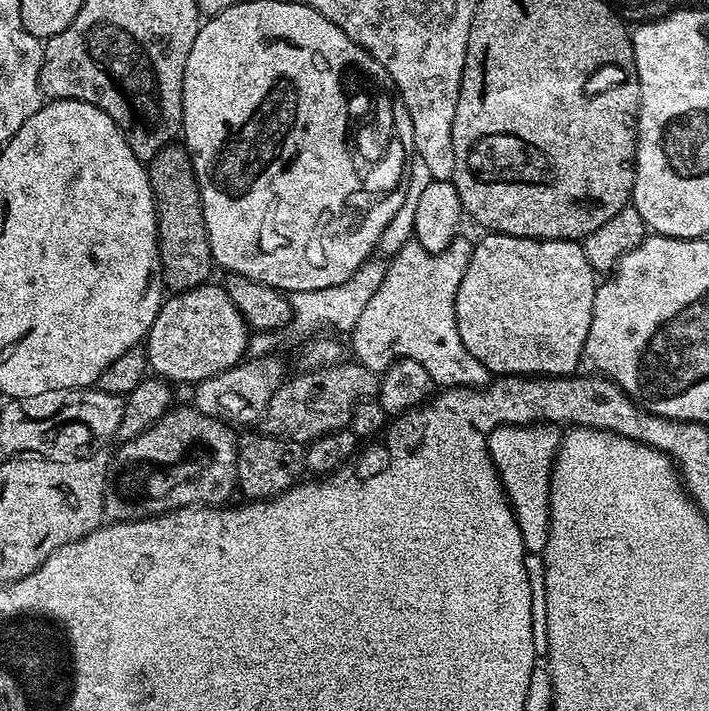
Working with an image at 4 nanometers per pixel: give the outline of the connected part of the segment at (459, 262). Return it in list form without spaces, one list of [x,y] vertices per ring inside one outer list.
[[[413,238],[387,261],[382,286],[378,286],[350,333],[350,352],[359,364],[383,374],[395,360],[414,358],[414,362],[426,366],[433,385],[441,389],[482,388],[489,383],[486,366],[462,346],[454,314],[458,282],[466,274],[473,247],[471,239],[457,238],[446,251],[433,254]]]

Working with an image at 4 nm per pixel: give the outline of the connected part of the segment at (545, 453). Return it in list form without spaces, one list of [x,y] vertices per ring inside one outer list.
[[[502,424],[488,435],[488,452],[515,514],[525,551],[543,553],[549,537],[549,482],[561,438],[557,425]]]

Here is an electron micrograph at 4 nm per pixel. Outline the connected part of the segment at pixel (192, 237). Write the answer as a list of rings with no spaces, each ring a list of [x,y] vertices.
[[[169,146],[163,148],[158,154],[154,154],[152,160],[147,161],[148,181],[152,197],[156,203],[156,237],[160,247],[160,272],[164,275],[164,287],[169,293],[186,292],[196,288],[200,284],[209,283],[213,279],[212,268],[214,261],[208,231],[206,230],[206,218],[202,210],[202,198],[198,178],[194,174],[192,159],[188,149],[183,146]]]

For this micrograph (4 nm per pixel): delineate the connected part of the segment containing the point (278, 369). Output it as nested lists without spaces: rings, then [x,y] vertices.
[[[279,355],[260,356],[245,359],[236,367],[226,370],[209,380],[202,380],[195,385],[196,400],[194,406],[203,416],[223,420],[229,426],[252,424],[263,421],[270,398],[278,391],[286,379],[284,364]]]

